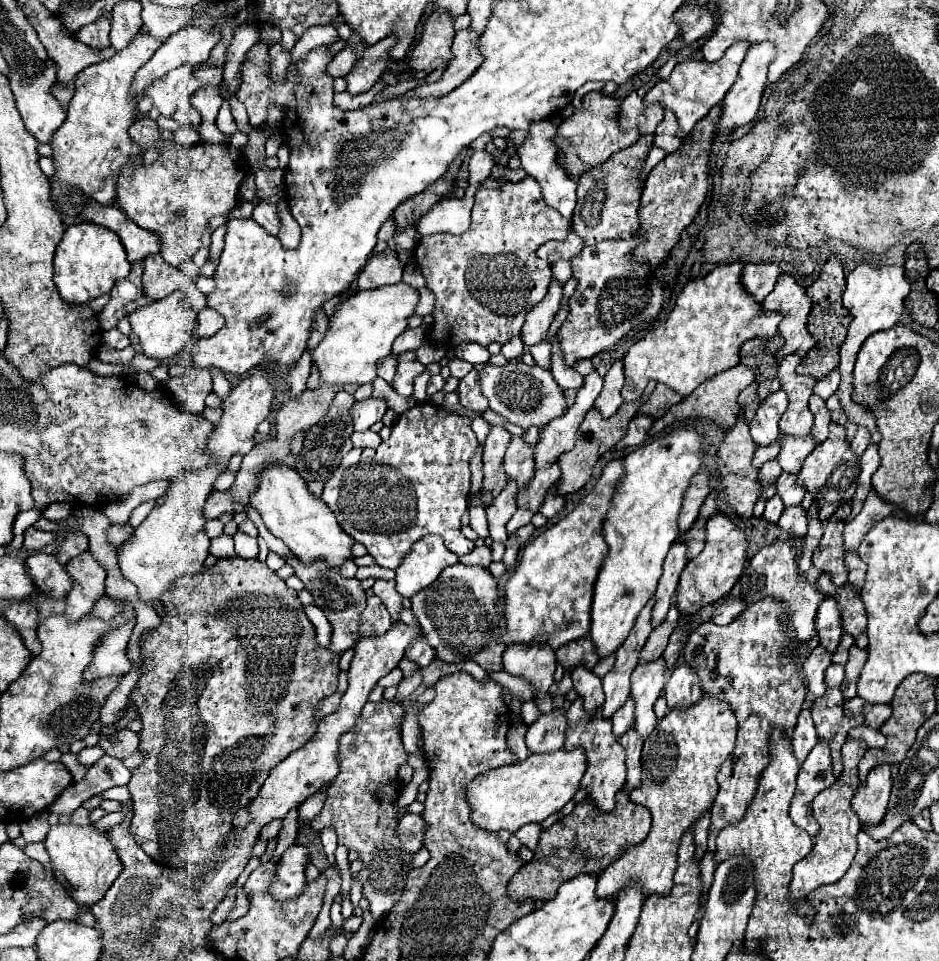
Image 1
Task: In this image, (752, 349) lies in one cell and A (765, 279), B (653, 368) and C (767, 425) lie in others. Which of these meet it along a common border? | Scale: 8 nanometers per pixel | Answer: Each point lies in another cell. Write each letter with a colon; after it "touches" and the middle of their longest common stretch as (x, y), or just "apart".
A: apart
B: touches (749, 340)
C: touches (770, 394)

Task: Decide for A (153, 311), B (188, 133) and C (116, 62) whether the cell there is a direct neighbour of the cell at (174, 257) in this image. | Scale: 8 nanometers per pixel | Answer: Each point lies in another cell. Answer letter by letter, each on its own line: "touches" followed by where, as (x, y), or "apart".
A: apart
B: touches (182, 147)
C: touches (118, 177)

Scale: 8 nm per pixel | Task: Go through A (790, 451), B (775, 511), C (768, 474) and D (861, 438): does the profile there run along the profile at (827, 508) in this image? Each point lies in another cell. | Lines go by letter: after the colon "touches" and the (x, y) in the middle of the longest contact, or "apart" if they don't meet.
A: touches (805, 458)
B: apart
C: apart
D: touches (852, 450)

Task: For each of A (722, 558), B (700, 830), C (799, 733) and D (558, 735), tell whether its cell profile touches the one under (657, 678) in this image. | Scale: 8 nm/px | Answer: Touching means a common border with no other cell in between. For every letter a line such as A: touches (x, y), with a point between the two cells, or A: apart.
A: apart
B: apart
C: apart
D: apart

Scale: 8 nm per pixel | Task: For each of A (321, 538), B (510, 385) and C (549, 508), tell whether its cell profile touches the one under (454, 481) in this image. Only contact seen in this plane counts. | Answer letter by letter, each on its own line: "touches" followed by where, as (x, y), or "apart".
A: touches (337, 518)
B: apart
C: apart

